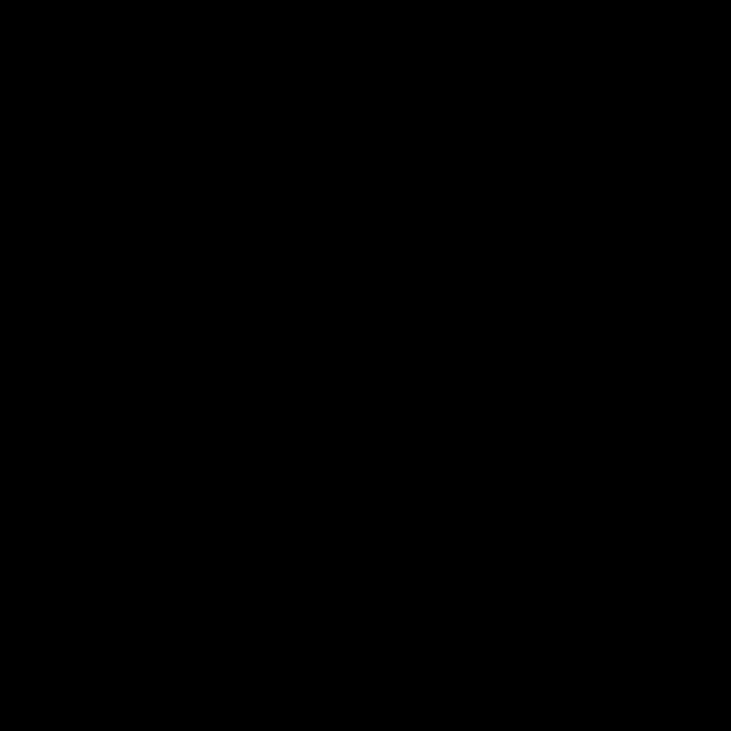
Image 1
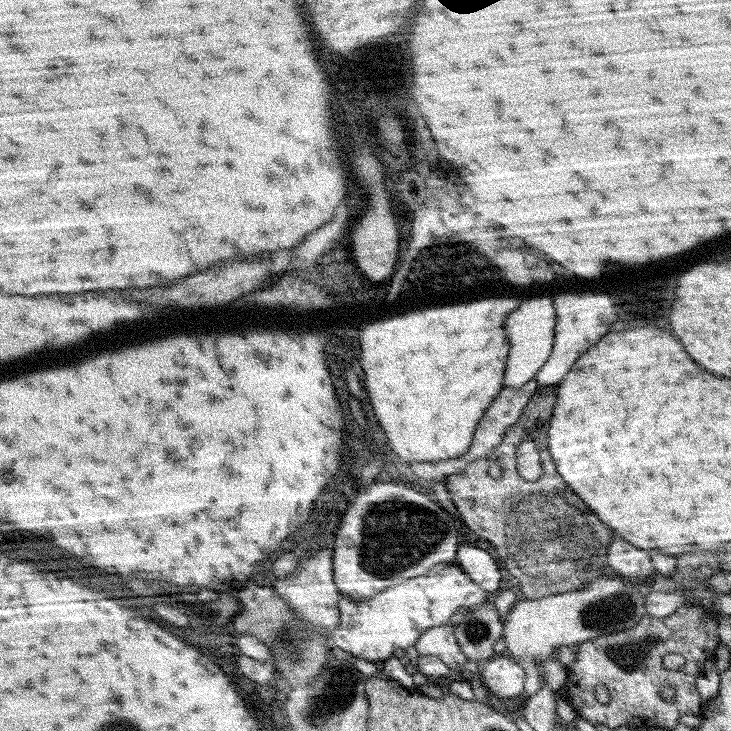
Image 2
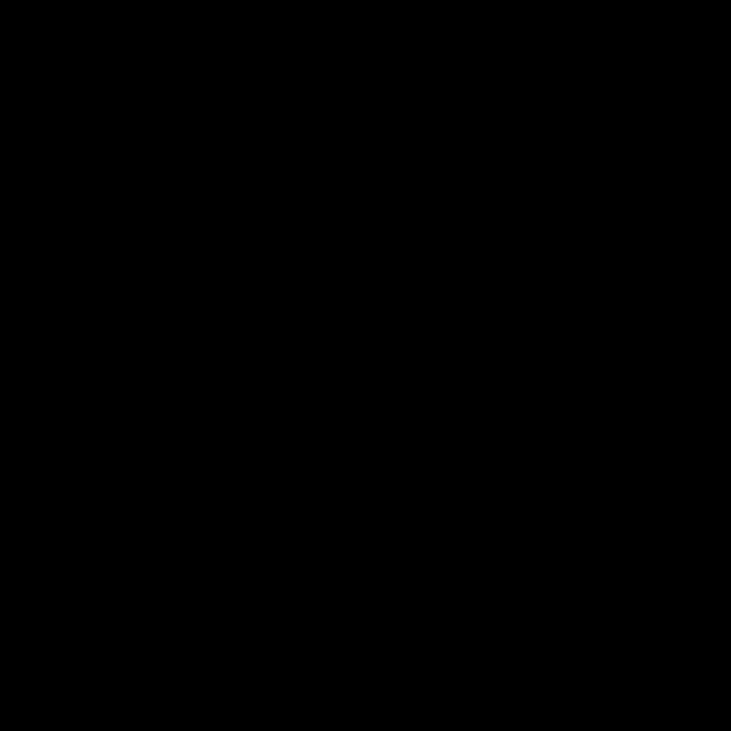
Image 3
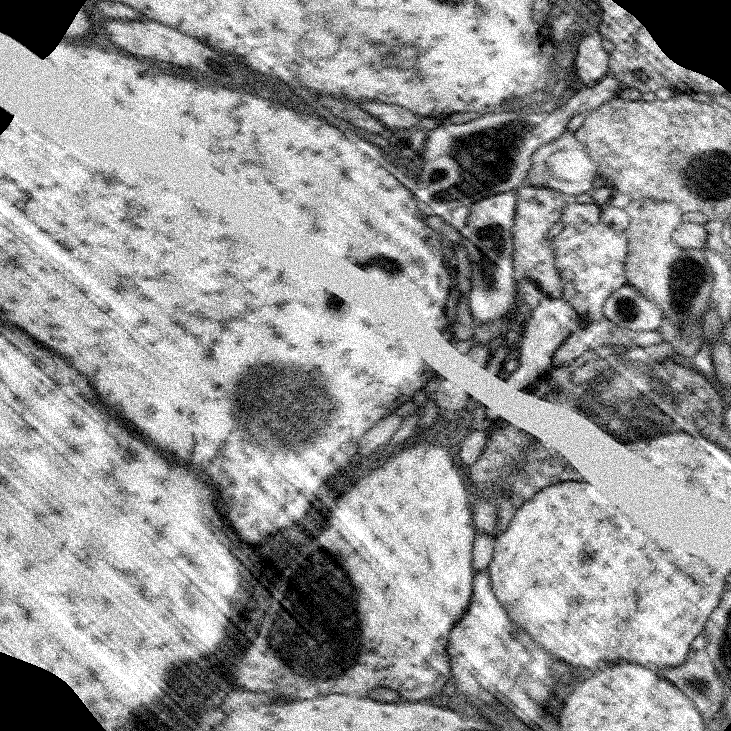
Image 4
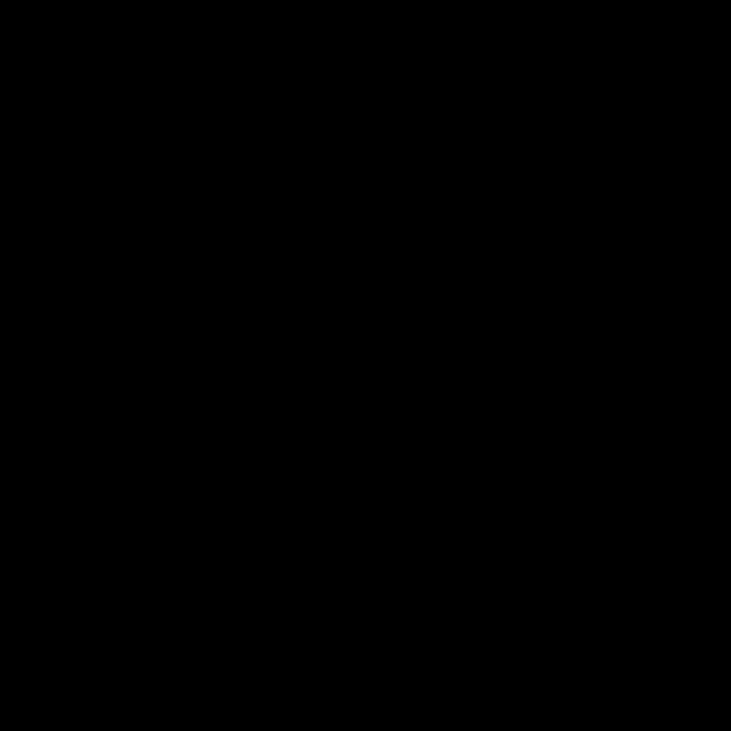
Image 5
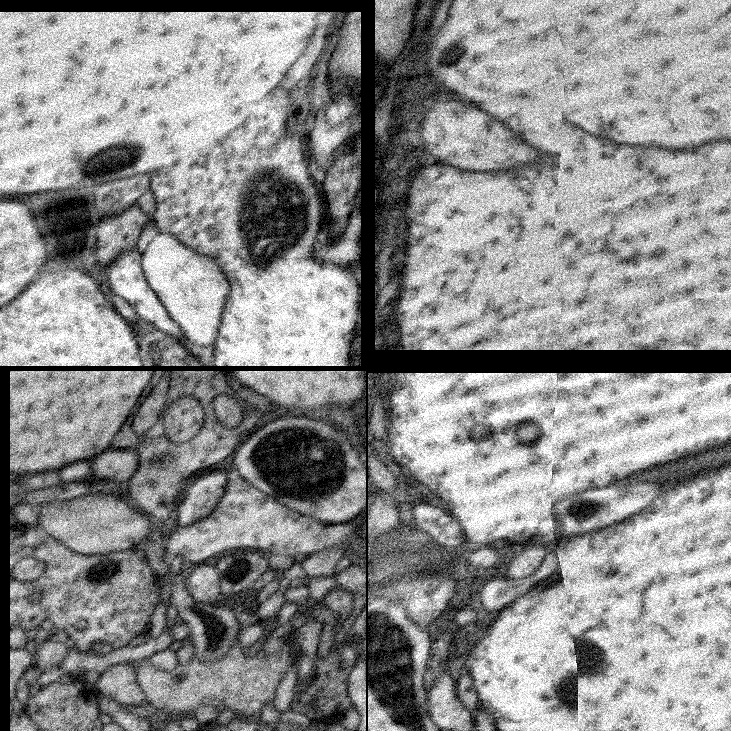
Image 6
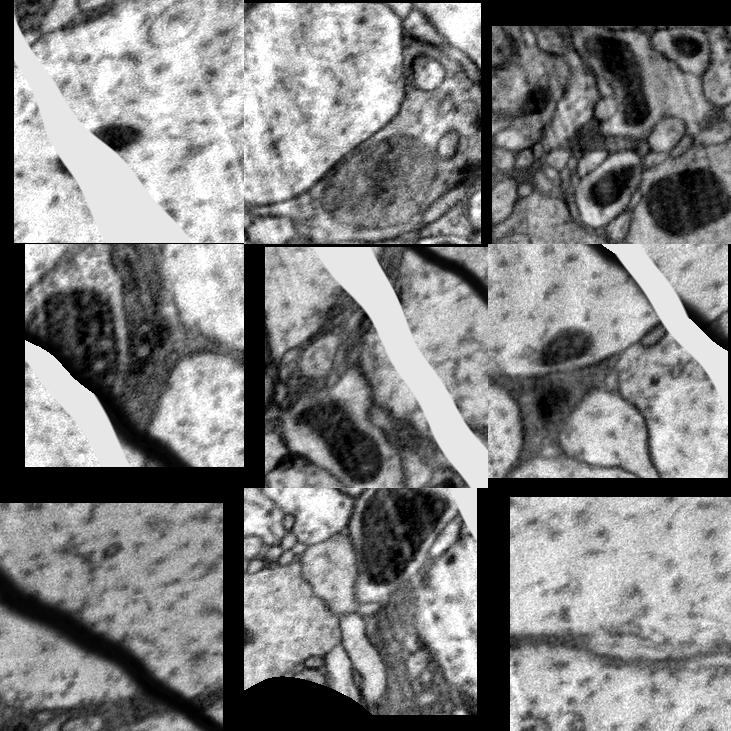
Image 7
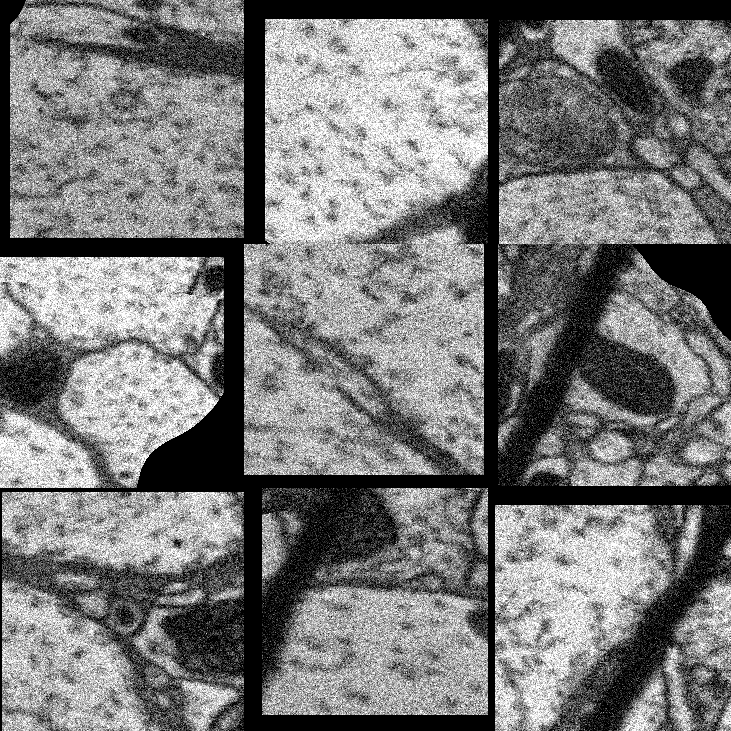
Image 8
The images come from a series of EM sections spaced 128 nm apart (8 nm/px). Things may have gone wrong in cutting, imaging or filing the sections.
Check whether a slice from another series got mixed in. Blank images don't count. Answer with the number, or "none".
none

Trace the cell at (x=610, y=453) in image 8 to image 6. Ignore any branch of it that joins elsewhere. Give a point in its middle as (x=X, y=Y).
(x=204, y=584)

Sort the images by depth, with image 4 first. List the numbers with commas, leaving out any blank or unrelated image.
4, 7, 8, 2, 6

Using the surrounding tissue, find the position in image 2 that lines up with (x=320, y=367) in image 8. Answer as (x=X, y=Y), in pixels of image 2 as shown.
(x=152, y=286)

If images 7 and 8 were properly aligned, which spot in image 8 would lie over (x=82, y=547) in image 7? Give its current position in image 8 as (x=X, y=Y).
(x=398, y=259)

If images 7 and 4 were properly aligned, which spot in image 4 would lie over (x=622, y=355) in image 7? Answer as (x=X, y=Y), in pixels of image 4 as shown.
(x=424, y=695)

